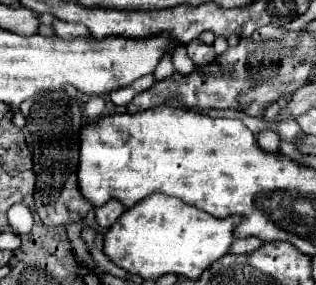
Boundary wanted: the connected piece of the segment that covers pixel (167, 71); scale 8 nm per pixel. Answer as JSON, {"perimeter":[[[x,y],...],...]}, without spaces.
{"perimeter":[[[165,57],[163,59],[163,63],[155,69],[155,83],[159,83],[159,81],[165,81],[165,79],[171,79],[173,77],[173,73],[175,73],[175,67],[169,63],[169,59]]]}

